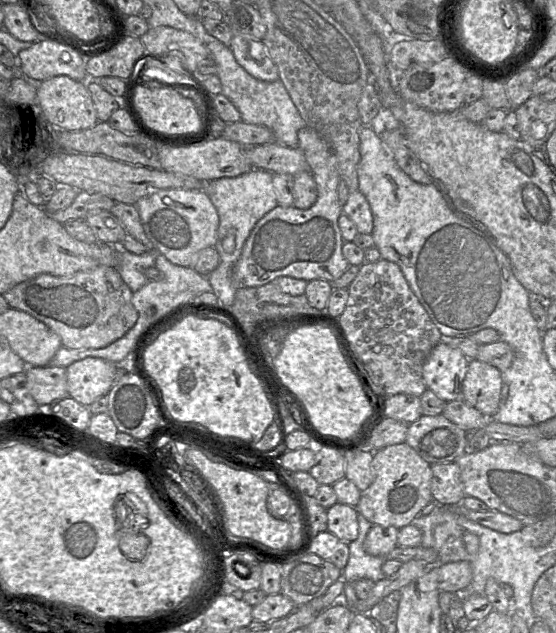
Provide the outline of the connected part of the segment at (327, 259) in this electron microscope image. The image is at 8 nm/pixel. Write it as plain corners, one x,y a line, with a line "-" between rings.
309,126
298,131
297,147
303,152
317,184
317,200
308,209
277,205
256,223
233,268
237,289
262,286
280,276
333,282
350,266
342,253
345,241
338,223
343,206
337,190
341,176
336,155
319,133

